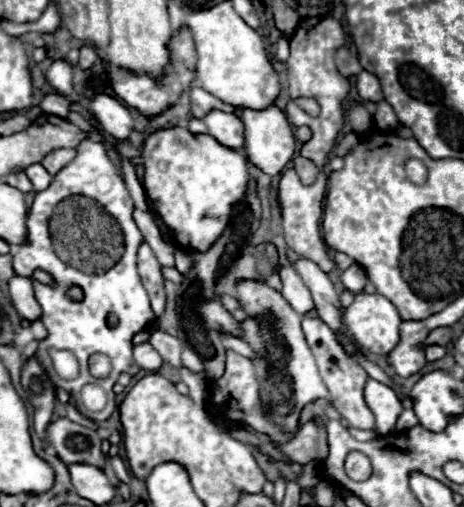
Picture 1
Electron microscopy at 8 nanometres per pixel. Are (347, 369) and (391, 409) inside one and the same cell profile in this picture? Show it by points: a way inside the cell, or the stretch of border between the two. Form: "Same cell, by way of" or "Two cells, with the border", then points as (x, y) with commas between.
Two cells, with the border (369, 378), (364, 388), (364, 402), (366, 402), (368, 408), (370, 408), (370, 410), (372, 411), (372, 414), (374, 414), (375, 429)

